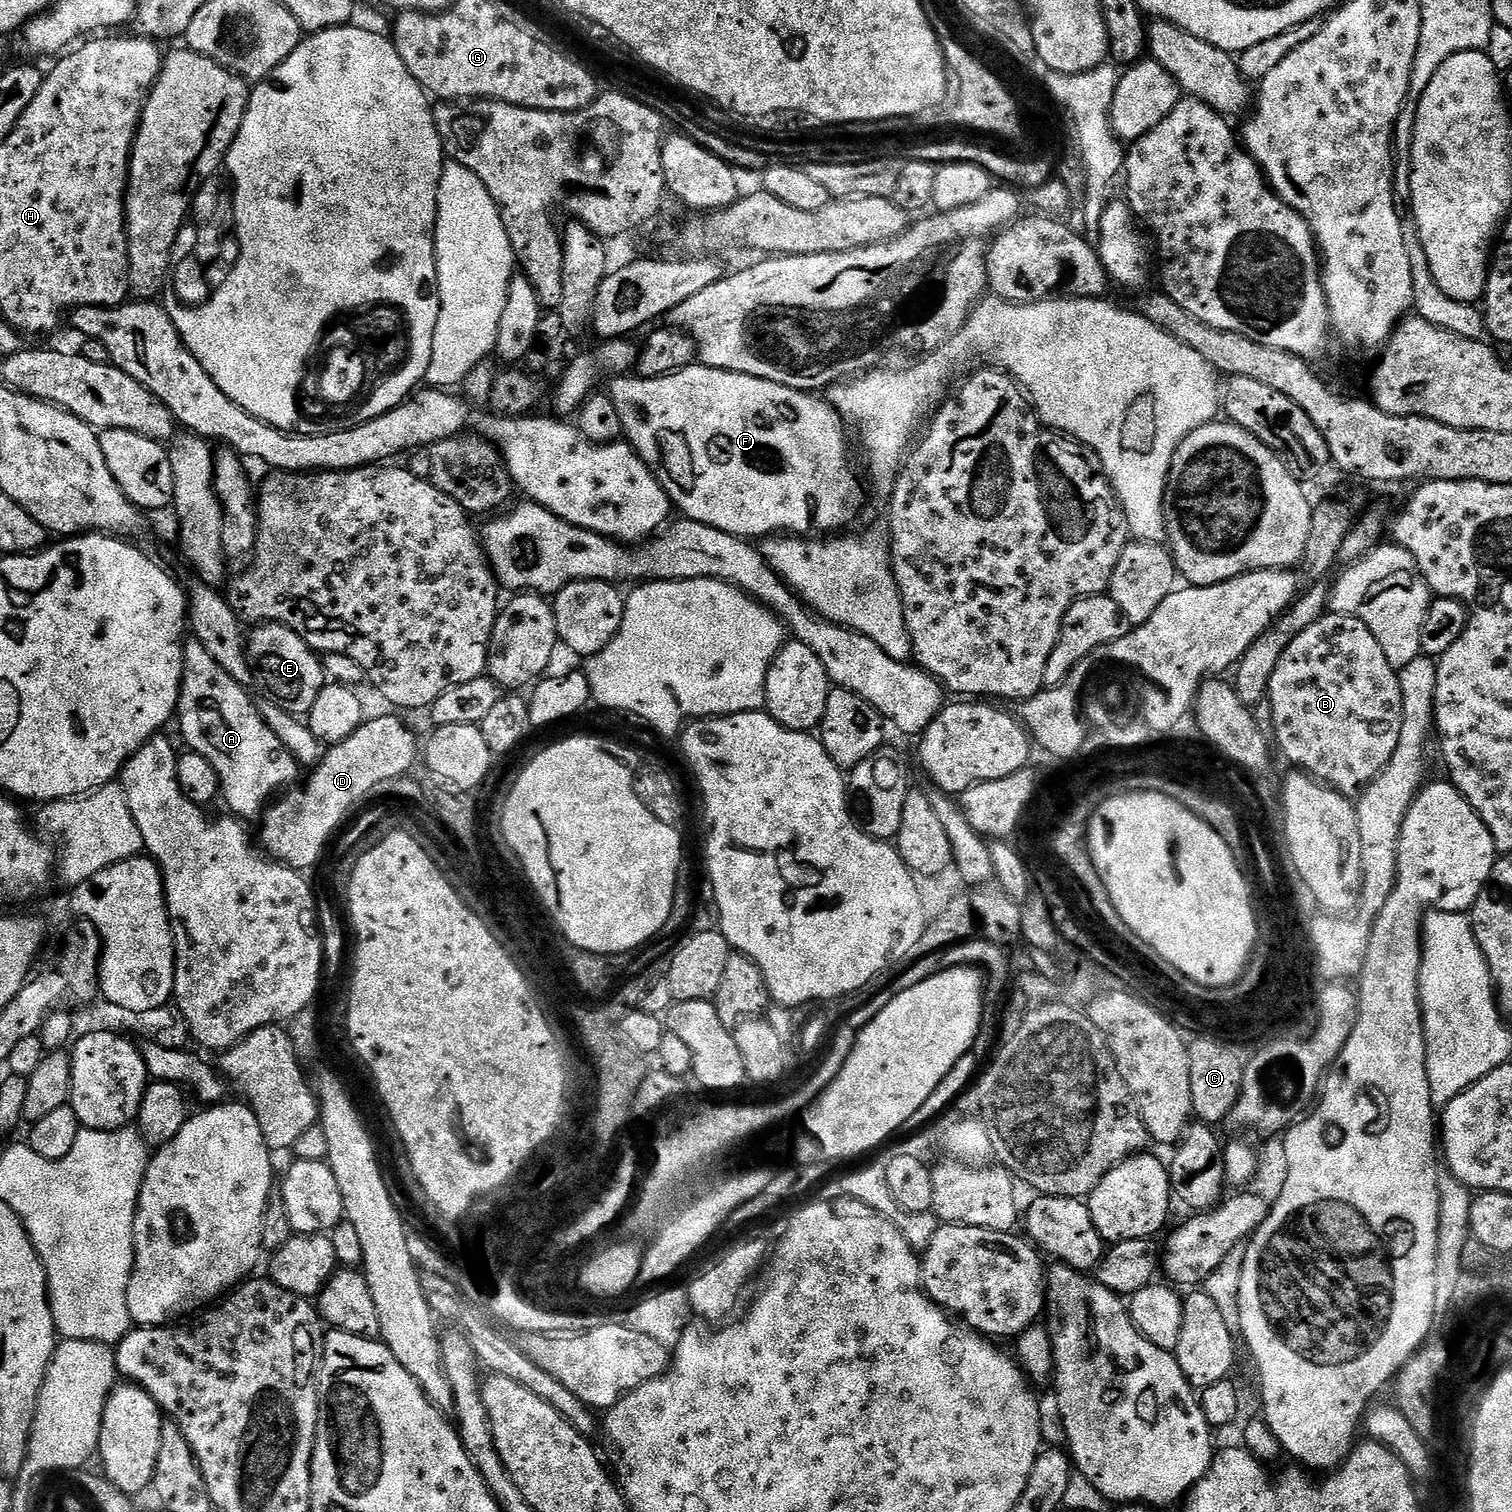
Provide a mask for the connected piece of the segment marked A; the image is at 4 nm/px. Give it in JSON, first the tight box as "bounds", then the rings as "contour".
{"bounds":[175,638,298,822],"contour":[[[192,638],[185,643],[184,677],[175,715],[178,724],[180,720],[180,736],[188,743],[185,745],[191,751],[202,754],[202,758],[206,758],[206,762],[210,762],[210,766],[218,770],[220,796],[228,803],[227,811],[244,822],[252,819],[255,821],[269,807],[273,799],[271,796],[275,792],[280,792],[287,784],[295,782],[298,771],[296,759],[290,754],[290,750],[286,750],[286,746],[282,746],[282,742],[278,742],[278,734],[270,730],[270,726],[264,721],[264,715],[260,713],[257,701],[248,697],[248,691],[245,685],[230,678],[230,674],[226,674],[226,670],[222,670],[222,666],[214,662],[210,650],[206,650],[200,640]]]}

